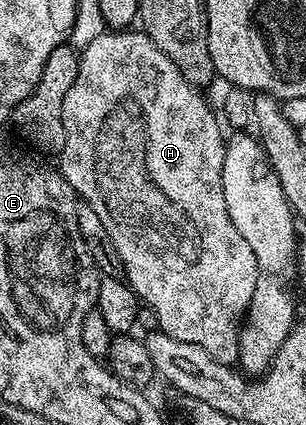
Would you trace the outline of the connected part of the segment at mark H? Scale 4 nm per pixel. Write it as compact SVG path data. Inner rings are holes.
M105 31L98 38L81 50L78 59L76 83L68 91L64 99L63 114L64 147L60 154L60 172L63 178L73 187L75 194L88 202L92 211L104 219L104 227L110 233L110 241L116 247L118 258L122 260L125 280L129 281L134 294L143 306L154 312L158 320L157 328L167 333L172 339L180 339L184 343L196 343L203 354L206 353L214 361L222 365L234 365L238 359L238 333L242 330L242 322L246 320L246 312L252 303L252 291L256 291L258 264L256 255L252 255L252 247L244 240L244 235L236 231L236 223L232 223L232 215L228 215L228 206L224 203L224 159L226 158L227 138L222 137L222 129L218 126L219 114L210 109L205 96L195 86L180 75L176 63L152 43L141 31Z

